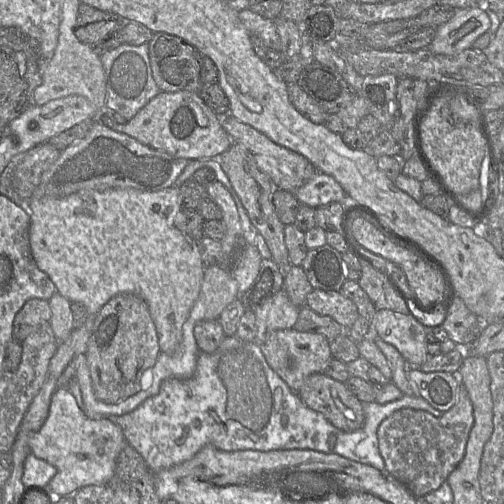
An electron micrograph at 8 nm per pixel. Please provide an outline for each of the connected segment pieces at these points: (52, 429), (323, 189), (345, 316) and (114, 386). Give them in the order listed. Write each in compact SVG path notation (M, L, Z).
M67 387L55 391L47 419L29 440L31 453L57 469L46 487L53 496L73 496L82 487L107 483L113 477L117 458L127 444L118 425L106 418L89 418L78 407Z
M317 172L314 177L291 193L301 204L312 208L325 206L332 202L349 201L341 185L332 176L321 172Z
M313 289L305 301L317 314L330 316L344 329L350 328L360 316L354 302L344 296L341 291L325 291Z
M132 293L112 297L95 316L85 352L96 398L117 404L137 394L142 374L156 363L159 353L158 334L146 301Z

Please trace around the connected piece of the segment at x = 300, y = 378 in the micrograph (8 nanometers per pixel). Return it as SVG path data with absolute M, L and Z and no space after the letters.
M285 329L271 332L259 347L268 365L297 393L307 377L314 373L323 373L324 367L333 357L329 343L330 341L321 334Z

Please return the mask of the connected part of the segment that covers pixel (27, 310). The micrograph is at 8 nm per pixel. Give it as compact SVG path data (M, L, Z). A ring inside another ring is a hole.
M28 300L16 314L13 321L13 339L22 343L43 323L50 322L51 308L48 300Z

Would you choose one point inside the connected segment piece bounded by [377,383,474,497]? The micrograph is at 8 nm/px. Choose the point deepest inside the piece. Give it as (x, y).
(420, 450)

